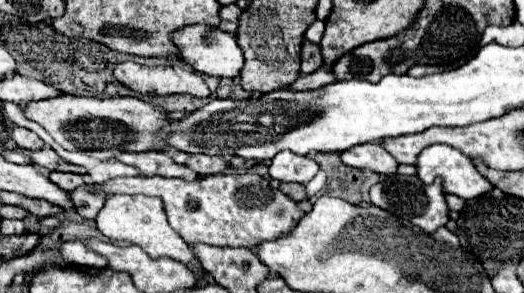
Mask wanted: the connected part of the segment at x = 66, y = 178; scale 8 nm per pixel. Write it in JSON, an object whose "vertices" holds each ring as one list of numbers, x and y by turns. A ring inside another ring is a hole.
{"vertices":[[54,171,54,173,50,173,50,181,56,183,64,191,72,191,80,185,86,185,86,177,76,175,76,173,58,173,58,171]]}

